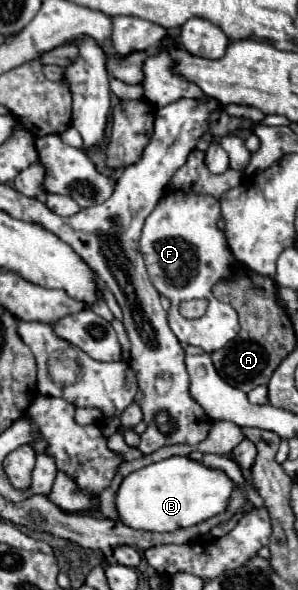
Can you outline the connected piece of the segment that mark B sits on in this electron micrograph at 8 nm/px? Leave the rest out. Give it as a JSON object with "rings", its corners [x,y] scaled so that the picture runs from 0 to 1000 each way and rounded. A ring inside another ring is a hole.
{"rings":[[[567,775],[433,802],[386,836],[386,863],[399,883],[440,897],[560,903],[594,893],[661,890],[748,866],[762,839],[775,839],[775,819],[748,798],[695,795],[634,775]]]}

